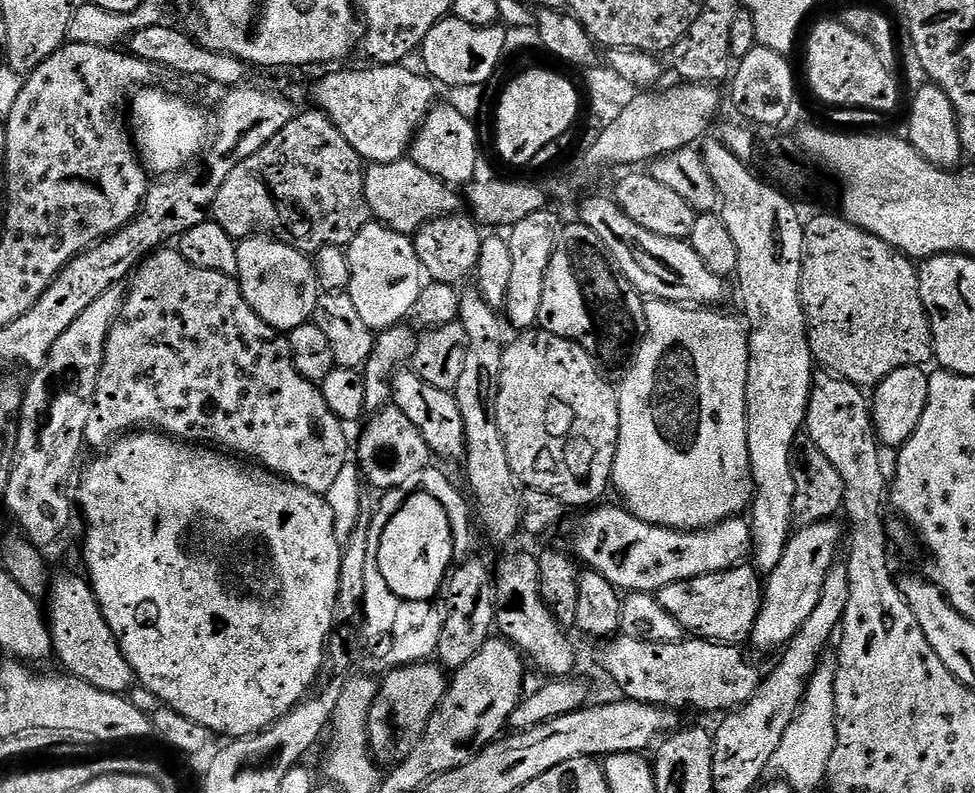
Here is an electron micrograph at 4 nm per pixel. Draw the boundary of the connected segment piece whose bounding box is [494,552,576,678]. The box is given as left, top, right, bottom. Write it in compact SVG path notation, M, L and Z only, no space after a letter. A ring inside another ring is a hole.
M520 552L517 556L508 556L500 565L494 568L494 584L496 580L496 592L494 591L494 628L503 639L516 645L517 649L529 661L532 660L545 672L548 678L568 678L573 675L576 668L576 652L572 649L572 644L567 640L565 629L553 620L548 608L542 602L540 594L540 583L538 582L537 557L527 556Z

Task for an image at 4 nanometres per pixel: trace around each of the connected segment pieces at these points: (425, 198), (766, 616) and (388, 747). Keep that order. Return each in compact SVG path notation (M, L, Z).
M411 158L385 164L369 163L364 174L364 193L369 213L390 230L405 234L416 233L431 220L453 215L459 209L456 207L462 204L453 185L430 174L430 170L422 170L422 166L415 164Z
M836 522L815 524L793 531L782 554L782 562L778 562L778 566L767 573L766 583L762 588L758 618L750 637L750 644L758 651L783 649L796 636L806 618L814 614L814 606L818 606L818 598L822 595L822 586L826 582L826 574L837 561L836 547L839 544L840 528Z
M436 662L404 664L391 669L385 676L388 677L384 681L379 681L376 697L368 711L368 751L377 765L395 766L408 757L422 738L434 710L442 702L449 677Z

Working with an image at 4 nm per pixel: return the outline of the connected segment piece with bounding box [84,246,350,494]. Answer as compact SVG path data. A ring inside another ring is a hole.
M165 246L153 252L133 271L130 277L124 302L120 305L120 313L116 315L110 334L106 338L106 352L102 358L96 392L92 396L92 409L86 421L85 445L88 448L104 450L117 438L133 430L155 430L171 436L174 440L195 442L200 446L215 446L217 449L227 450L237 457L247 458L267 468L268 471L275 472L277 476L284 477L291 484L297 484L311 492L328 493L330 486L334 486L334 481L338 478L342 466L349 459L348 436L344 433L345 425L326 406L326 398L320 392L319 387L313 381L302 378L298 374L290 354L287 335L270 327L250 307L246 298L240 293L239 283L233 277L218 274L214 270L198 270L190 266L190 262L186 262L186 258L182 258L179 251L172 249L171 252L170 249L171 247Z

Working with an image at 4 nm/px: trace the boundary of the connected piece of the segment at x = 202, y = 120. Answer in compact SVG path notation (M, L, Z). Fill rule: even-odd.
M141 87L131 97L130 136L145 172L156 178L163 178L180 171L200 155L210 136L210 116L208 120L207 114L198 105L191 104L164 88L156 87Z

